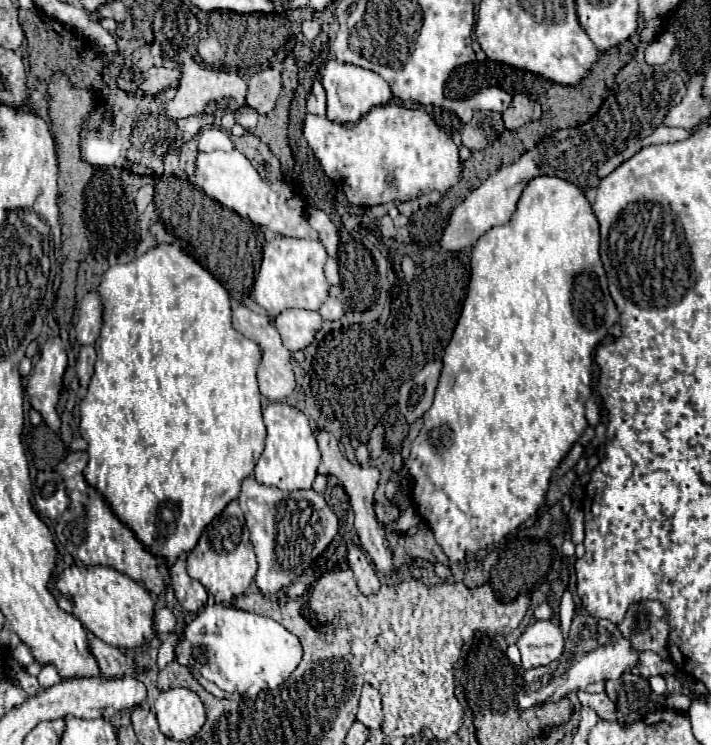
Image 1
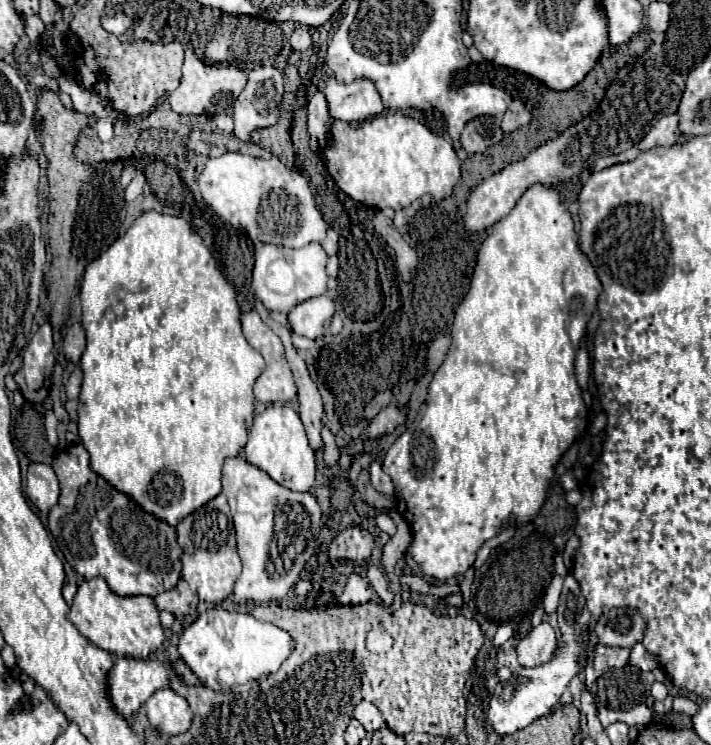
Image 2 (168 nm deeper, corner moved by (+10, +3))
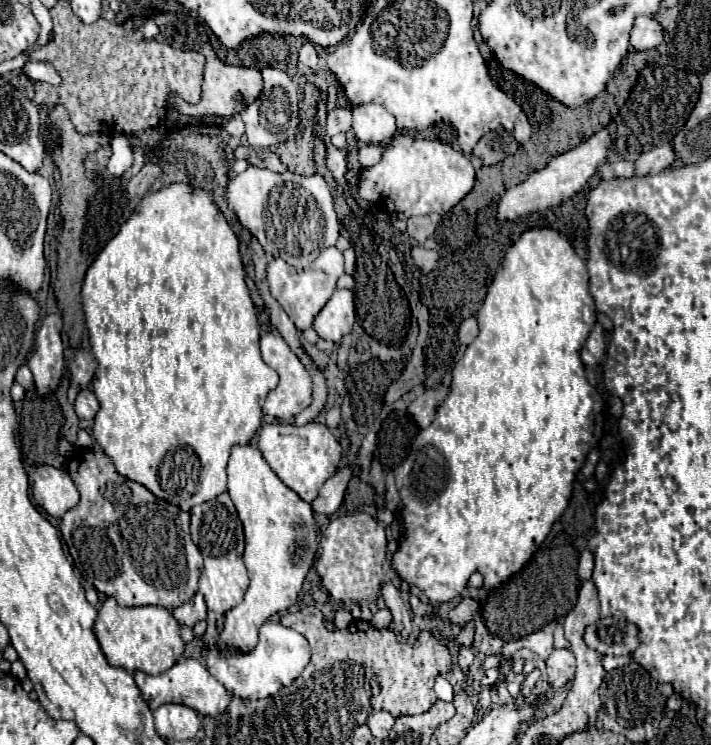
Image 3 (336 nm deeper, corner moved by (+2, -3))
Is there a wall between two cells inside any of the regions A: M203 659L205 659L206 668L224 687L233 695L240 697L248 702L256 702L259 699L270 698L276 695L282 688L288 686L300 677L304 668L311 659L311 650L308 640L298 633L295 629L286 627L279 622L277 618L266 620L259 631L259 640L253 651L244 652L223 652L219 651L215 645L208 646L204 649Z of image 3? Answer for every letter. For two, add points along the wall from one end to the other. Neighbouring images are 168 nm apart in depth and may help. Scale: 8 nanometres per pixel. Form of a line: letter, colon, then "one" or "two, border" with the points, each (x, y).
A: one

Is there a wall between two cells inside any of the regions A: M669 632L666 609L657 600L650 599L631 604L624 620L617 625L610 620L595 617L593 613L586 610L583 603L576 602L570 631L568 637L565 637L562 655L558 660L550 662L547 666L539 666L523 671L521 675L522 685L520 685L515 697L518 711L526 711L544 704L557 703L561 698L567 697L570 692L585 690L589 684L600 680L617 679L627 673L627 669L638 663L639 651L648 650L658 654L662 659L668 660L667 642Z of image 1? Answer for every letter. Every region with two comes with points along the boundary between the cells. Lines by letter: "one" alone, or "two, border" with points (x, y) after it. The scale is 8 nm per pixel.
A: two, border (617, 625), (617, 629), (629, 641), (630, 645), (638, 651)

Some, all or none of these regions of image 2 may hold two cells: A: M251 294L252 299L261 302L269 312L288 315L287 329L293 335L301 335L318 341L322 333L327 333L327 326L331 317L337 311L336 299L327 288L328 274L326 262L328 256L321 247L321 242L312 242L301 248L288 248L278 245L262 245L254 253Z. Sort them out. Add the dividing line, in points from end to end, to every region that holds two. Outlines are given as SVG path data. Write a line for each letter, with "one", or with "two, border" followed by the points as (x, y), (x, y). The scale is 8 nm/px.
A: two, border (327, 294), (324, 293), (302, 300), (287, 314)

